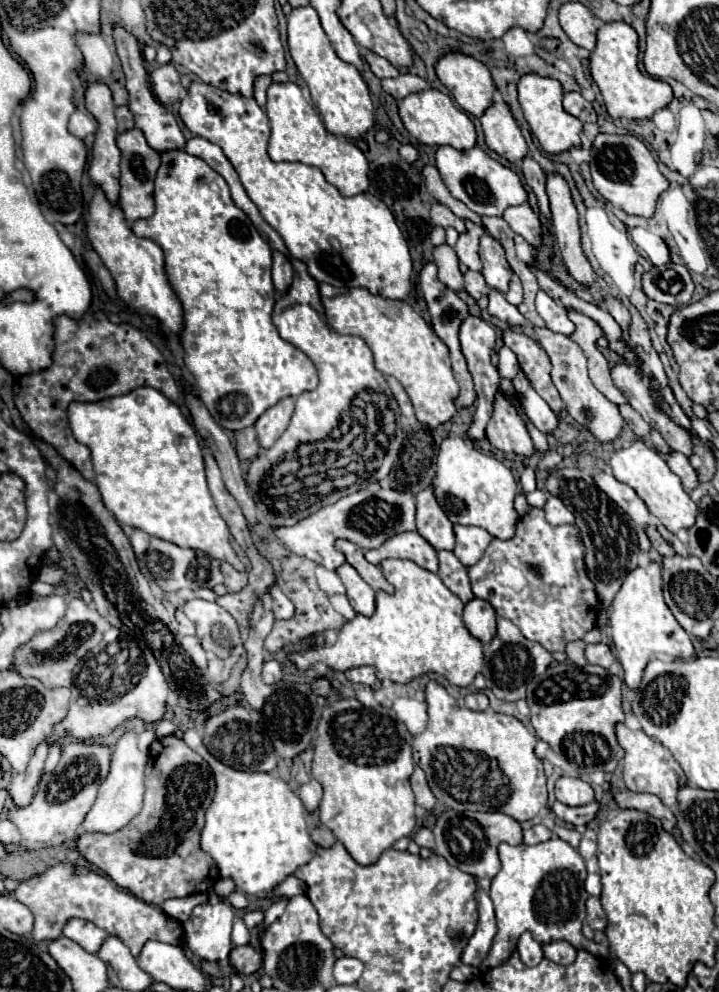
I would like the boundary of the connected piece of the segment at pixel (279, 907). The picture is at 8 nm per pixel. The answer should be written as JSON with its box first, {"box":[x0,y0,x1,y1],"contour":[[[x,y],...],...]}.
{"box":[258,897,289,938],"contour":[[[282,897],[279,901],[274,902],[265,912],[264,912],[264,922],[263,928],[258,931],[258,937],[260,938],[265,930],[274,922],[278,917],[284,913],[286,905],[288,904],[289,899]]]}

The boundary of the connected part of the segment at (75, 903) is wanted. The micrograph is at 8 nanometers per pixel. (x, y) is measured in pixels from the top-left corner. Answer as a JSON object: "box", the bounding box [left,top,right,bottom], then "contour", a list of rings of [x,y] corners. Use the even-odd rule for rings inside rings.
{"box":[14,863,184,957],"contour":[[[60,863],[50,867],[42,875],[22,881],[14,893],[16,899],[24,903],[34,915],[34,929],[30,933],[34,941],[42,941],[42,939],[52,941],[60,937],[64,923],[72,917],[80,917],[92,921],[100,929],[106,929],[110,935],[120,937],[128,945],[128,949],[132,949],[134,957],[138,957],[142,945],[148,939],[156,939],[172,945],[184,945],[184,929],[180,921],[168,917],[156,905],[148,905],[140,901],[132,893],[120,889],[112,879],[98,875],[94,871],[80,871],[76,867]]]}

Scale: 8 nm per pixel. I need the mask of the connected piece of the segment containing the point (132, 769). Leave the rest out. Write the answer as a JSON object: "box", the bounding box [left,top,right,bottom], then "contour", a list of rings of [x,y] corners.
{"box":[84,731,148,833],"contour":[[[126,731],[112,753],[112,763],[110,763],[110,773],[100,785],[98,799],[92,805],[92,809],[84,817],[84,831],[90,833],[112,833],[120,831],[124,825],[128,825],[142,809],[142,795],[144,795],[144,767],[146,767],[148,755],[138,749],[138,737],[136,733]]]}

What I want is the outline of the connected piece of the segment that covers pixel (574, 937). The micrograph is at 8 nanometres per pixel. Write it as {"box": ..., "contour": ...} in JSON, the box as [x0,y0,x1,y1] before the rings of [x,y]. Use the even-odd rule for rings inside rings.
{"box":[484,837,608,967],"contour":[[[552,837],[552,839],[548,839],[544,843],[538,843],[538,845],[524,845],[522,843],[522,845],[512,847],[508,843],[502,843],[498,847],[498,853],[500,853],[502,869],[492,879],[492,887],[490,887],[490,899],[492,899],[494,911],[496,911],[498,933],[496,933],[496,937],[492,941],[492,949],[490,949],[490,953],[484,961],[486,967],[496,967],[496,965],[504,963],[516,951],[516,943],[518,943],[518,939],[524,931],[530,931],[538,943],[568,941],[576,949],[584,947],[592,955],[600,953],[602,959],[608,957],[608,947],[606,945],[598,945],[594,941],[588,941],[582,935],[582,925],[586,921],[586,901],[588,901],[588,893],[584,889],[586,865],[584,865],[584,859],[580,857],[580,853],[574,847],[570,847],[566,841],[562,841],[558,837]]]}

